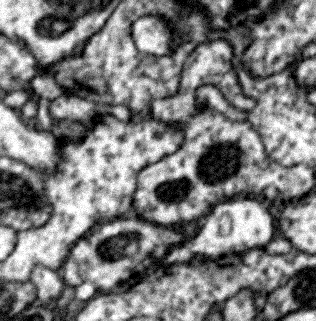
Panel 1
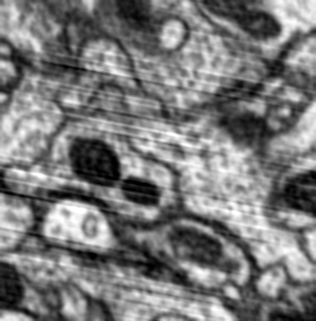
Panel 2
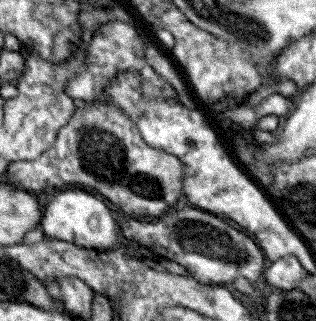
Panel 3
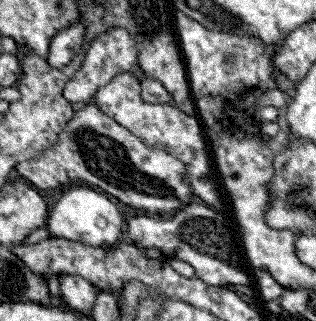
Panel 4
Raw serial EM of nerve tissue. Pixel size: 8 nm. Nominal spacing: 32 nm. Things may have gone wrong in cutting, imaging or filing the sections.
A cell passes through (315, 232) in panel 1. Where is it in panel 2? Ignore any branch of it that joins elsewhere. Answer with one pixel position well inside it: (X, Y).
(4, 219)

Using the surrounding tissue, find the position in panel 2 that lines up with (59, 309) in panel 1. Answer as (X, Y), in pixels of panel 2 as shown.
(256, 309)

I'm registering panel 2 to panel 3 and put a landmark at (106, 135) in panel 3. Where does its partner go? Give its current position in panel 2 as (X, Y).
(96, 143)

